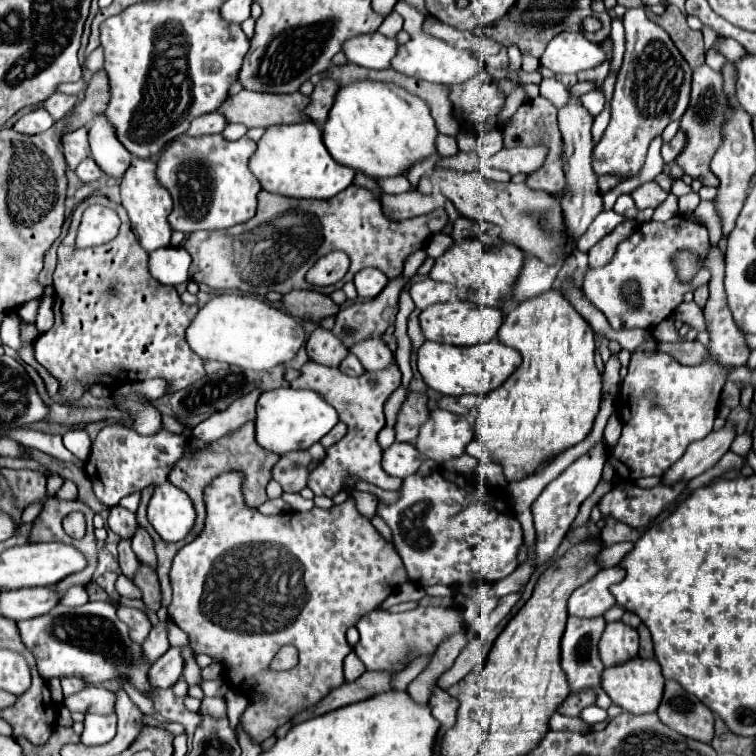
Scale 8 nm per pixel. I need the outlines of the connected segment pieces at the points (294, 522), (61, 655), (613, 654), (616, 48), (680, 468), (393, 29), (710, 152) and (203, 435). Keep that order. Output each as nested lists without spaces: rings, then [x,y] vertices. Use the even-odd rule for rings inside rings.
[[[227,471],[207,485],[205,527],[189,545],[179,549],[173,559],[169,573],[173,601],[167,613],[169,619],[189,635],[195,653],[205,653],[223,665],[227,683],[231,683],[233,689],[241,689],[243,695],[251,691],[261,695],[259,703],[249,703],[243,711],[239,725],[255,743],[263,743],[295,713],[315,705],[331,689],[345,683],[343,659],[353,651],[345,639],[347,629],[365,613],[377,609],[397,585],[405,583],[407,575],[395,547],[355,509],[351,491],[359,481],[357,477],[347,477],[343,491],[347,491],[349,499],[341,505],[333,505],[331,509],[313,507],[305,513],[289,511],[273,517],[245,505],[241,493],[243,481],[245,475],[241,471]],[[283,645],[297,647],[299,663],[287,671],[273,671],[269,665]]]
[[[87,601],[81,607],[57,605],[43,617],[17,621],[19,635],[33,653],[39,675],[45,681],[53,677],[79,677],[89,685],[127,677],[141,693],[149,691],[147,671],[151,663],[143,657],[141,645],[129,639],[129,629],[117,619],[115,611],[107,601]]]
[[[623,621],[607,623],[603,637],[599,641],[599,653],[605,667],[619,665],[637,657],[639,649],[639,633],[637,629],[625,625]]]
[[[613,19],[609,39],[613,41],[613,61],[611,61],[609,67],[611,67],[611,71],[619,71],[621,69],[621,59],[623,59],[623,51],[625,51],[625,33],[623,33],[621,19]]]
[[[727,421],[725,427],[709,433],[703,441],[691,443],[687,447],[687,453],[683,453],[683,457],[663,475],[663,483],[673,485],[675,481],[691,481],[693,477],[715,467],[717,461],[729,451],[733,439],[735,423]]]
[[[395,11],[389,13],[387,19],[383,21],[383,25],[379,27],[379,31],[381,31],[383,35],[387,35],[387,37],[395,37],[401,29],[403,29],[403,19],[401,19],[401,15],[395,13]]]
[[[701,65],[693,71],[693,87],[691,87],[691,103],[687,113],[681,119],[681,129],[687,133],[687,145],[683,153],[675,159],[687,175],[699,179],[703,185],[719,187],[719,179],[711,173],[709,163],[715,155],[717,147],[721,145],[721,123],[725,121],[727,107],[725,107],[725,93],[723,93],[723,79],[717,71],[707,65]]]
[[[255,389],[255,393],[247,393],[247,397],[239,397],[229,409],[219,411],[205,419],[203,423],[195,425],[193,429],[193,439],[203,439],[203,441],[215,441],[233,429],[241,427],[247,421],[255,419],[255,405],[261,395],[261,389]]]

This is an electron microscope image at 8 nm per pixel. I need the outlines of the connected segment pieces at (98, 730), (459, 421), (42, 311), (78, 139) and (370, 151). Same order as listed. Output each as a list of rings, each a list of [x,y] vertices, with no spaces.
[[[85,715],[81,743],[83,745],[103,745],[115,737],[117,715]]]
[[[435,409],[421,425],[417,433],[415,449],[423,457],[443,463],[463,455],[471,439],[473,439],[473,431],[463,415],[455,415],[445,409]]]
[[[45,297],[41,301],[41,307],[39,307],[39,315],[37,315],[37,321],[35,321],[39,333],[47,333],[53,325],[53,299],[51,297]]]
[[[87,125],[73,133],[67,133],[61,139],[61,143],[63,143],[63,155],[65,155],[69,171],[75,171],[75,165],[79,165],[79,161],[89,157],[91,153],[89,141],[87,141]]]
[[[355,81],[341,87],[323,127],[323,141],[331,157],[375,181],[405,175],[409,167],[431,157],[437,135],[429,107],[419,97],[377,81]]]

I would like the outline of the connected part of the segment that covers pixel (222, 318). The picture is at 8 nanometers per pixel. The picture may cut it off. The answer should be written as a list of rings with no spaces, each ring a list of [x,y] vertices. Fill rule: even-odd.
[[[223,293],[211,297],[195,315],[185,331],[189,347],[203,359],[223,361],[253,371],[267,371],[293,359],[305,341],[305,331],[299,319],[267,305],[265,301],[239,295]]]

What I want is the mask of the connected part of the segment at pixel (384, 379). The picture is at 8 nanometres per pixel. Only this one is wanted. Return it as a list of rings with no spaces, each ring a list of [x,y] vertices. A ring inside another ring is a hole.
[[[307,361],[301,369],[301,375],[289,383],[293,389],[311,389],[319,393],[337,413],[339,419],[347,425],[347,435],[327,449],[325,459],[311,471],[311,477],[307,481],[307,487],[315,495],[333,497],[339,493],[339,487],[347,475],[357,475],[365,479],[367,483],[373,483],[381,489],[397,491],[403,483],[399,477],[387,475],[381,467],[381,447],[377,443],[377,433],[385,425],[383,417],[383,403],[387,397],[401,385],[401,371],[397,363],[391,363],[389,369],[383,371],[367,371],[361,377],[347,377],[339,369],[331,369],[313,361]]]

